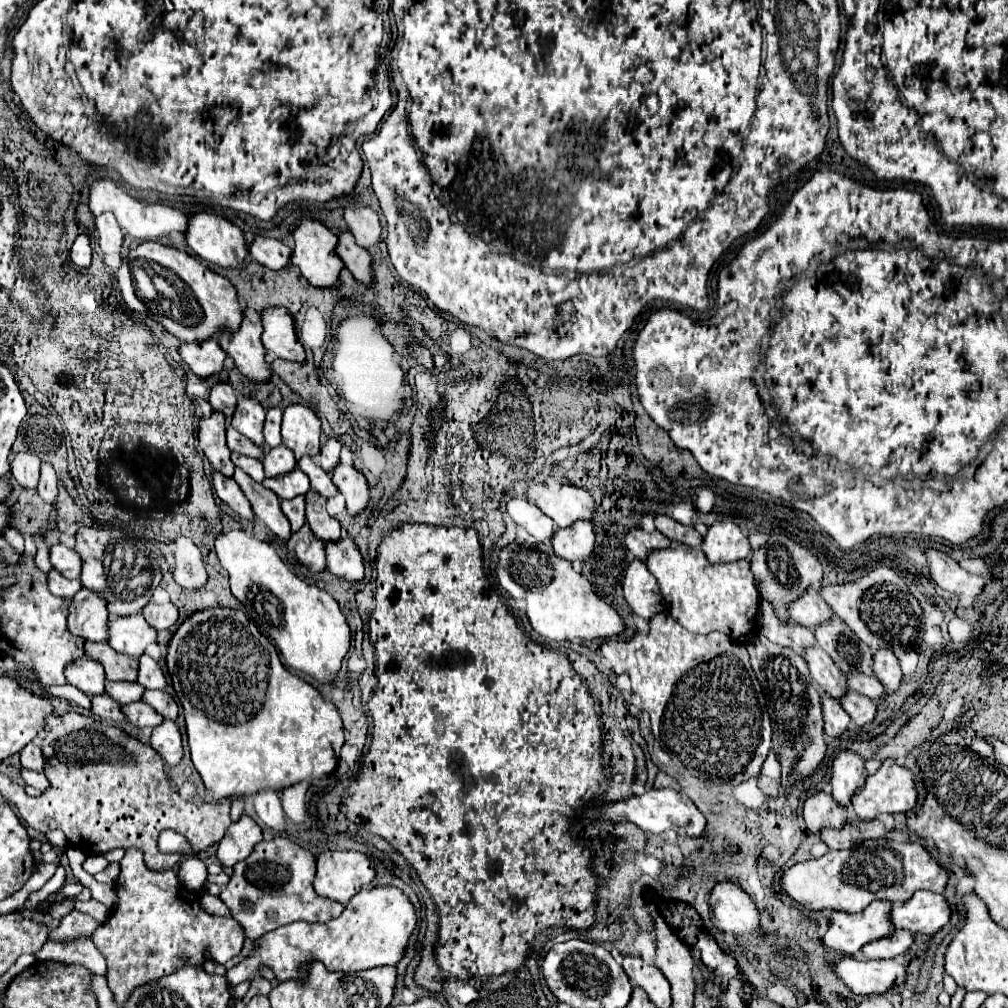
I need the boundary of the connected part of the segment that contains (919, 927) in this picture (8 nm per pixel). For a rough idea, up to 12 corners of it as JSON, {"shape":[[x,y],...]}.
{"shape":[[943,894],[893,904],[893,926],[937,934],[951,920]]}

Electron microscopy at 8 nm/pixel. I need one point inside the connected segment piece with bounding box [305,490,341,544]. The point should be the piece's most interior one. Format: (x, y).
(324, 528)

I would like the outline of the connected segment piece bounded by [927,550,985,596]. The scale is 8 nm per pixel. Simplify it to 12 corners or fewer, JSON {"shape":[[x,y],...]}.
{"shape":[[927,550],[933,582],[943,592],[979,596],[985,578],[951,556]]}

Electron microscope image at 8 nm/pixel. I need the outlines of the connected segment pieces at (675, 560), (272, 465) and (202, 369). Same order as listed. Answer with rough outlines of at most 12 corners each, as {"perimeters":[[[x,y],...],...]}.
{"perimeters":[[[653,552],[647,568],[669,616],[733,640],[757,632],[747,560]],[[283,444],[263,458],[265,476],[281,476],[297,466]],[[215,340],[181,344],[183,362],[209,378],[223,370],[225,352]]]}

